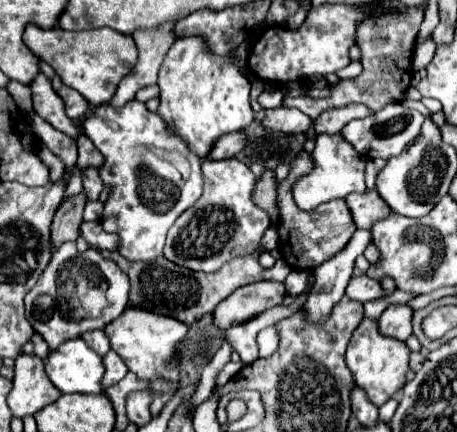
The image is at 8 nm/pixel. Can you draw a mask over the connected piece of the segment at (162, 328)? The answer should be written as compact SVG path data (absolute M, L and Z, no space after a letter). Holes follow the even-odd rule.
M129 306L121 318L117 318L105 326L105 334L111 342L111 350L115 350L123 358L123 362L127 364L127 368L131 372L135 372L139 378L149 380L151 390L163 394L161 398L153 400L153 414L157 414L163 408L163 404L173 396L173 392L179 388L179 366L177 366L177 360L173 362L173 354L175 354L177 342L181 338L185 338L187 332L189 332L187 324L173 320L169 316L161 316L151 310L137 308L137 306ZM157 372L161 372L169 380L169 384L159 382L155 378Z

